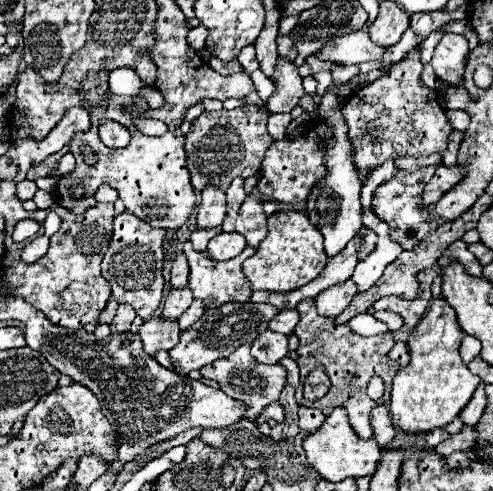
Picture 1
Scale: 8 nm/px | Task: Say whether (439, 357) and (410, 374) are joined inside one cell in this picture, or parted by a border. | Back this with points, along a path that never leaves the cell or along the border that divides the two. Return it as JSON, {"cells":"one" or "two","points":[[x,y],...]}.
{"cells":"one","points":[[424,363]]}

